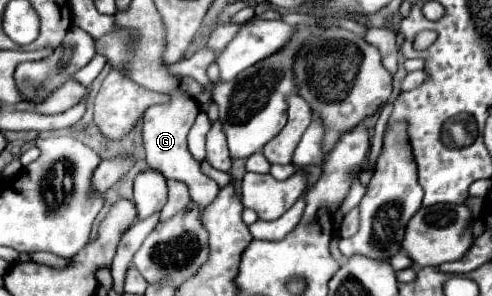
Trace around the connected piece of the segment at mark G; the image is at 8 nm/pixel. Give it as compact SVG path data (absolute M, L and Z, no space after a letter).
M179 87L169 93L169 101L161 105L153 105L145 111L143 115L143 143L145 143L145 153L147 153L147 165L161 171L167 179L177 179L183 181L189 187L191 199L199 207L207 207L219 193L219 185L207 177L201 171L201 163L193 159L191 151L187 149L187 133L191 125L195 123L195 117L199 113L199 103L185 95Z

